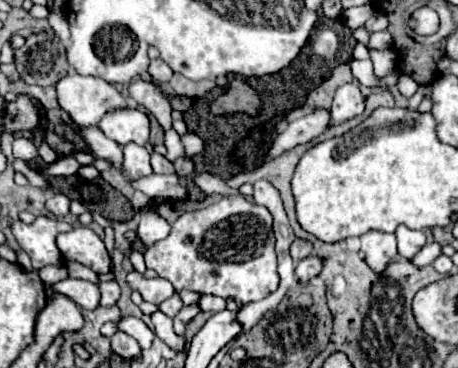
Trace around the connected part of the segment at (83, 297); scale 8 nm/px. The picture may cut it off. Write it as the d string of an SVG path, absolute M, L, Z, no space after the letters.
M66 278L60 280L56 284L46 284L46 296L48 300L52 300L54 296L68 296L74 304L78 304L80 308L92 310L98 306L100 302L100 290L96 284L86 282L86 280L74 280L74 278Z

